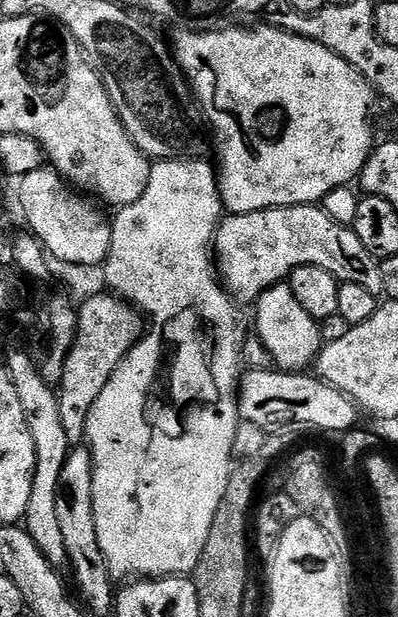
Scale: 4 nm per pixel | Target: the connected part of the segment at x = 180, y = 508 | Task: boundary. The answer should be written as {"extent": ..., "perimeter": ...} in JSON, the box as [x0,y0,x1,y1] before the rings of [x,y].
{"extent":[85,159,243,583],"perimeter":[[[159,159],[152,164],[149,183],[141,199],[137,199],[132,205],[122,206],[116,213],[119,214],[110,222],[111,249],[101,271],[107,280],[106,288],[126,302],[130,302],[139,313],[146,315],[149,318],[149,328],[113,371],[112,378],[105,384],[101,395],[97,396],[97,401],[93,403],[92,411],[88,415],[85,441],[92,455],[93,515],[97,527],[97,540],[104,553],[105,563],[108,564],[108,569],[116,582],[127,583],[132,579],[157,577],[186,577],[194,574],[195,568],[199,565],[201,555],[205,551],[205,543],[209,539],[209,527],[213,527],[213,515],[217,515],[217,507],[221,507],[225,487],[229,487],[233,468],[233,441],[241,422],[237,386],[241,380],[239,352],[243,349],[243,325],[239,322],[238,311],[235,310],[236,302],[217,280],[217,273],[213,268],[213,242],[221,220],[219,182],[213,176],[212,166],[210,169],[203,159]]]}

